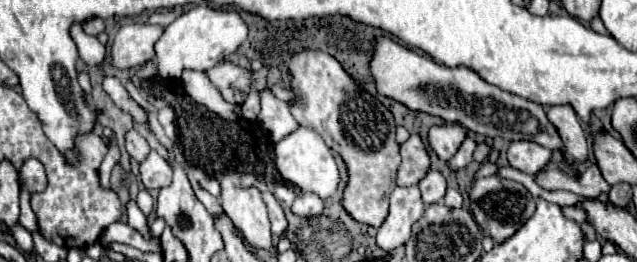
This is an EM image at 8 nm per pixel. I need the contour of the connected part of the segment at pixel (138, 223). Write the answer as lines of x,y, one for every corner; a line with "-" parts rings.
134,200
128,202
128,224
130,224
134,230
138,230
146,240
152,238
152,230
150,230
150,226
148,226
148,222
146,222
146,216
140,212
140,208
136,206

